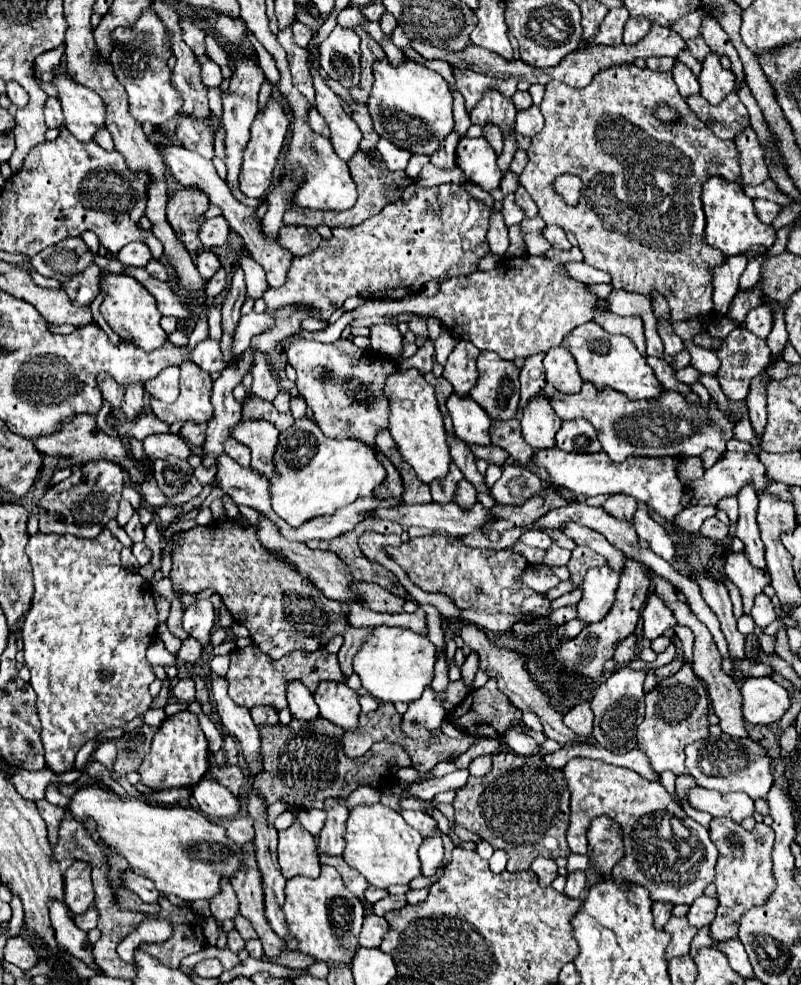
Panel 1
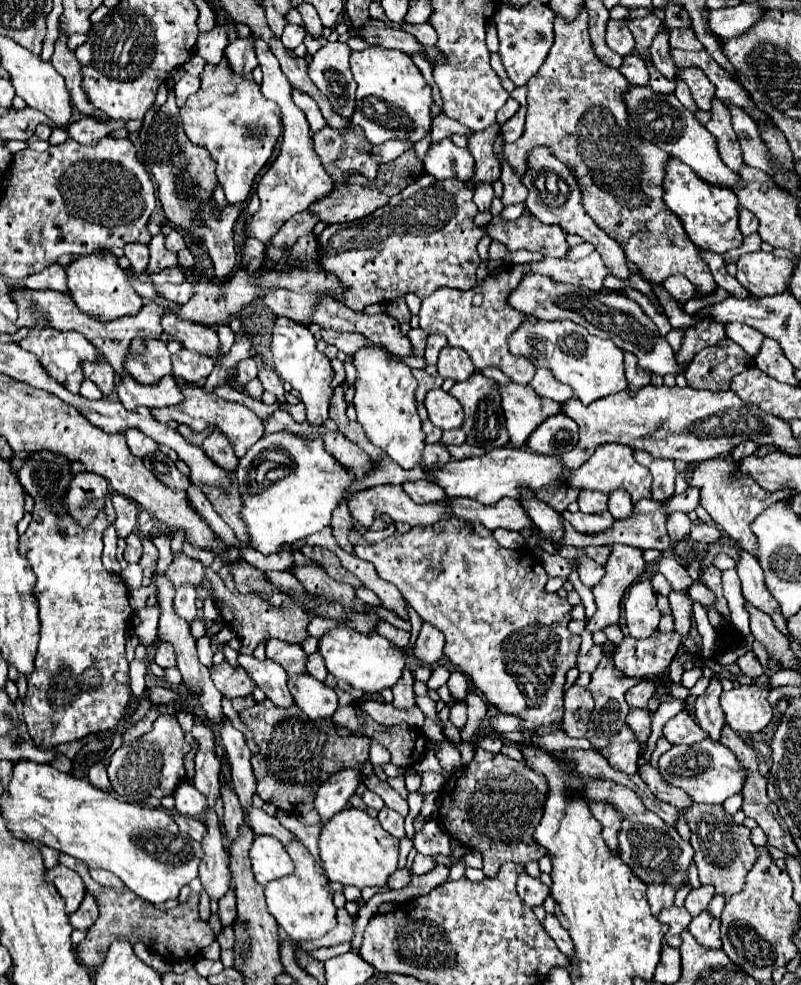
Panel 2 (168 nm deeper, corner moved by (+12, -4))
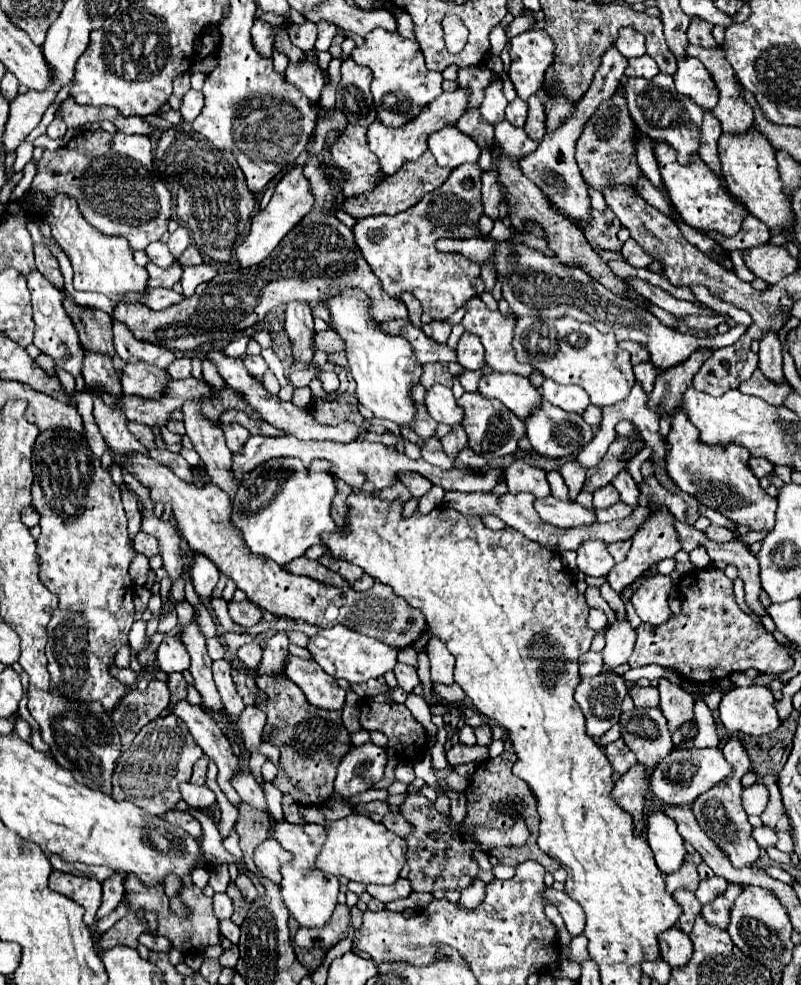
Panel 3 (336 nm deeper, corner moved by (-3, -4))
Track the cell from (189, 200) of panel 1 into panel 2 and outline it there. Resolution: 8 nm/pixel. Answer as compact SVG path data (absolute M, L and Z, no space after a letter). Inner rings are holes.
M157 234L151 238L151 244L149 244L149 266L147 266L147 272L159 272L163 268L171 268L171 266L177 266L177 254L175 252L169 252L165 248L165 234Z

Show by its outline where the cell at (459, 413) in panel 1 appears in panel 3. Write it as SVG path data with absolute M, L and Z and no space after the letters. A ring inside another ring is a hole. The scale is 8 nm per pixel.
M434 384L432 388L426 390L424 404L426 404L430 418L434 418L440 424L452 426L452 424L458 424L464 416L462 408L456 404L456 400L452 396L452 390L442 384Z

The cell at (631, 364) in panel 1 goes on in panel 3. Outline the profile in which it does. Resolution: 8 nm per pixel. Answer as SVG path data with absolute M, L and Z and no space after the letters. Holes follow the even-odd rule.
M518 318L512 346L520 362L532 364L544 378L552 378L558 384L582 386L590 396L590 402L600 408L624 400L630 394L630 388L636 384L628 352L618 346L612 334L602 334L592 324L572 318Z

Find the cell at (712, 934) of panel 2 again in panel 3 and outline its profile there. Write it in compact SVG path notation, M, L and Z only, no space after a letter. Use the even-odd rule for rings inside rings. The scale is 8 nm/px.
M728 884L726 892L720 894L716 900L712 900L712 904L704 904L702 908L702 916L718 928L728 928L728 920L730 920L730 906L732 902L738 898L738 894L742 892L740 886L736 884Z

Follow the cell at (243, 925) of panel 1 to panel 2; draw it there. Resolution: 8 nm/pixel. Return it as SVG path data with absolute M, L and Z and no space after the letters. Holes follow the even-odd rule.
M229 892L221 898L219 902L219 918L221 918L221 924L223 926L233 926L235 922L235 916L237 916L237 906L235 906L235 894Z

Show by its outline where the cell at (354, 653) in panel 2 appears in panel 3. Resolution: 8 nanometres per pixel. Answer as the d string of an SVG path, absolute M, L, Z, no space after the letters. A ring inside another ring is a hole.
M334 626L328 630L318 630L316 636L310 638L306 644L306 650L312 654L312 658L322 666L322 670L334 678L348 680L350 684L362 684L370 678L380 678L384 672L394 670L398 650L390 648L374 638L362 636L354 630L348 630L344 626Z

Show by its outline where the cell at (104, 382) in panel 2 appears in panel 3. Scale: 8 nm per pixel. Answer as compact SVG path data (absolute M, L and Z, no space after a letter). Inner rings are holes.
M64 288L60 292L64 296L62 298L64 310L68 312L70 320L74 322L82 346L88 350L96 350L96 352L114 356L116 352L112 346L112 330L110 330L112 318L102 310L94 310L90 306L76 304L72 294L68 294Z

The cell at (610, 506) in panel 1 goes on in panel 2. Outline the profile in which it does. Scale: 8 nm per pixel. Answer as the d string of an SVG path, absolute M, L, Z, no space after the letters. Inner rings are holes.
M589 490L581 492L579 498L577 498L579 510L581 510L581 512L589 512L589 514L607 510L607 500L609 500L607 494L601 494L601 492L589 492Z

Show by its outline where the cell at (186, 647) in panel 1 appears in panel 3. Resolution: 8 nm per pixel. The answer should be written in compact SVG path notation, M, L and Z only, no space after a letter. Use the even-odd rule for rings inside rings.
M166 636L156 650L156 662L166 674L188 670L188 660L190 656L176 636Z

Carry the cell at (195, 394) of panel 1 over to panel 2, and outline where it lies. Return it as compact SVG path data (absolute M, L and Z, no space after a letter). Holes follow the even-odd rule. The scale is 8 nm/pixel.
M125 376L123 380L117 382L117 394L127 410L135 410L139 406L167 408L167 406L177 406L183 400L179 382L173 376L165 376L155 386L143 386L135 382L131 376Z

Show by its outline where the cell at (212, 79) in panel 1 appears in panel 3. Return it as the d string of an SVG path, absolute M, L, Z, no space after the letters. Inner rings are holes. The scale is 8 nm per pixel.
M188 90L184 96L182 96L182 106L180 106L180 112L182 112L182 118L186 122L192 122L200 110L204 106L204 94L200 90Z

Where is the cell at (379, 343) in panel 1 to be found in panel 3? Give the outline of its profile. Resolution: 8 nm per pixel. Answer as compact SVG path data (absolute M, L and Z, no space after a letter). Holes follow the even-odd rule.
M324 330L324 332L316 332L314 334L314 340L312 340L312 346L316 350L322 350L322 352L338 352L344 348L344 342L342 338L334 332L334 330Z

